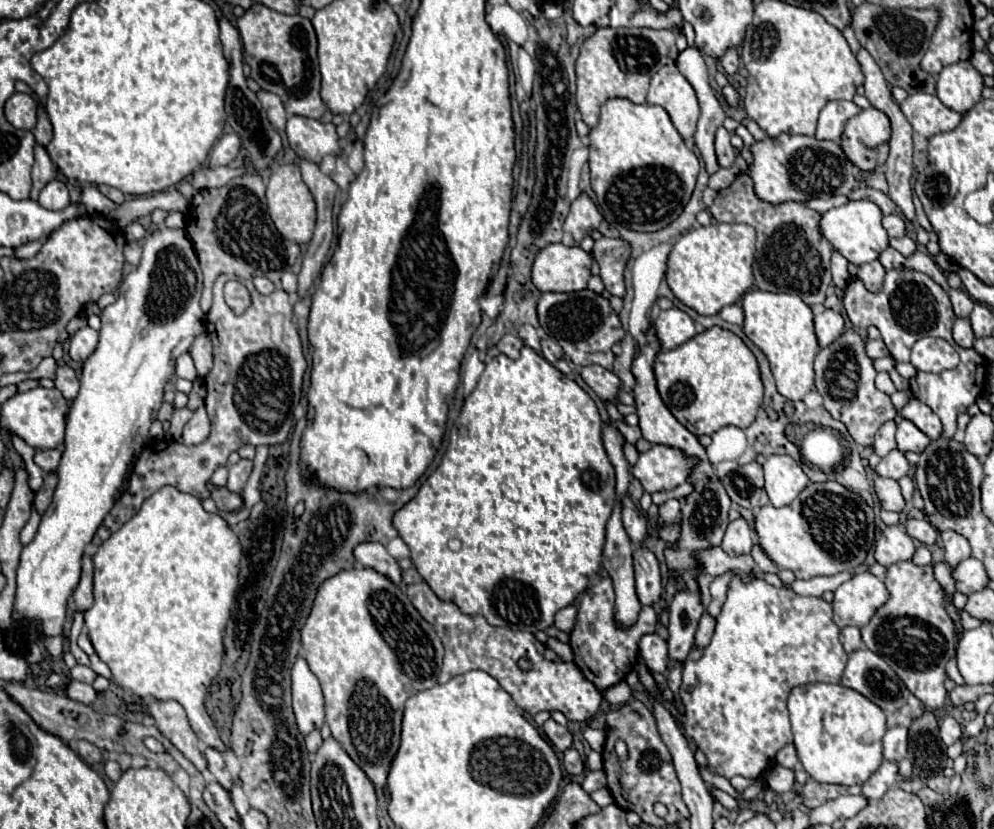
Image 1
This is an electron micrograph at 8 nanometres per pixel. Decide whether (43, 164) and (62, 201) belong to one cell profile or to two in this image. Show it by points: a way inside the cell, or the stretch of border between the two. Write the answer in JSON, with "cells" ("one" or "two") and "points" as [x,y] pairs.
{"cells":"two","points":[[38,201],[40,192],[43,190],[43,187],[45,187],[45,185],[47,185],[49,181],[52,181],[54,178],[58,176]]}

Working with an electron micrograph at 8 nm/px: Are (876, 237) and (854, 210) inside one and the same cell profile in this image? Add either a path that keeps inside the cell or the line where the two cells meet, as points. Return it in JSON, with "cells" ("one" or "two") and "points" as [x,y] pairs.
{"cells":"one","points":[[864,235]]}

